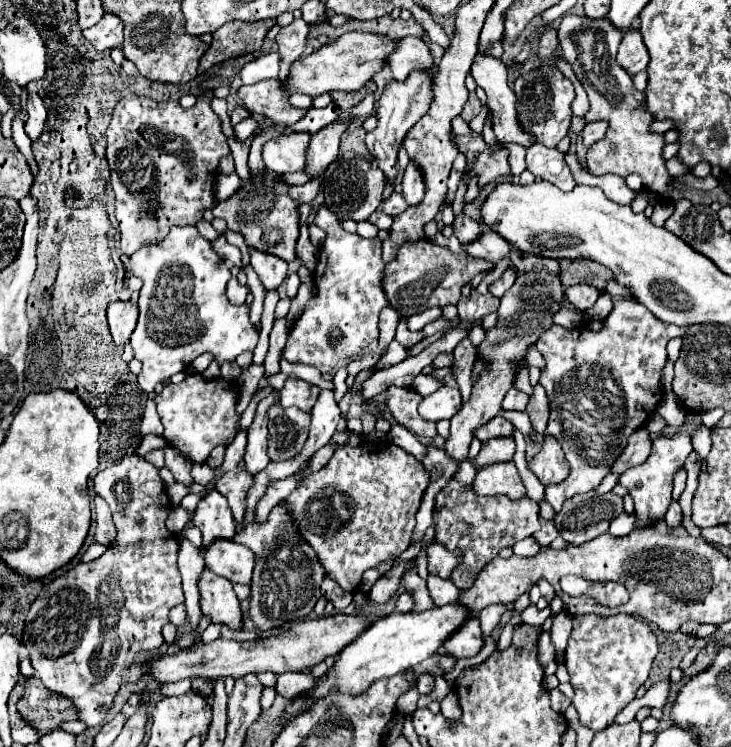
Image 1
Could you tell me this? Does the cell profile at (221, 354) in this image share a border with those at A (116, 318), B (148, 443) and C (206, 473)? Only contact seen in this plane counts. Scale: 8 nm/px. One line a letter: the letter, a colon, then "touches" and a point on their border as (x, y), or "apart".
A: touches (136, 322)
B: apart
C: apart

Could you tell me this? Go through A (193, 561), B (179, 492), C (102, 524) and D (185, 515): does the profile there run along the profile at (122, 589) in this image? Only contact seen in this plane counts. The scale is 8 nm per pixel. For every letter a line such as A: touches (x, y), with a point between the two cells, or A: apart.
A: touches (179, 568)
B: touches (168, 496)
C: touches (112, 517)
D: touches (166, 525)

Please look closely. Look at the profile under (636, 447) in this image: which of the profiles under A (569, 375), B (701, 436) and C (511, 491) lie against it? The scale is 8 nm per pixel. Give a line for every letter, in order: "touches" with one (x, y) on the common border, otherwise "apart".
A: touches (624, 447)
B: apart
C: apart

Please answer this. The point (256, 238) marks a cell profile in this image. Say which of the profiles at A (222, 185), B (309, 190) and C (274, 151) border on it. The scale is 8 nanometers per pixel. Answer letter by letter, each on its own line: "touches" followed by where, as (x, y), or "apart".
A: touches (231, 194)
B: touches (292, 197)
C: touches (273, 170)

